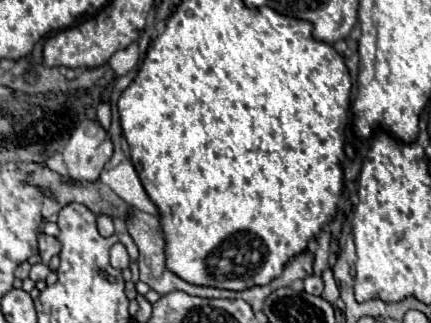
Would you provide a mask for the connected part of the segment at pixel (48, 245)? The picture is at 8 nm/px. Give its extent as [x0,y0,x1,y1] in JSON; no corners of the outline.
[39,234,59,264]

